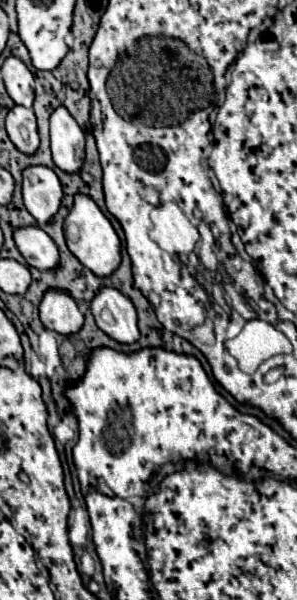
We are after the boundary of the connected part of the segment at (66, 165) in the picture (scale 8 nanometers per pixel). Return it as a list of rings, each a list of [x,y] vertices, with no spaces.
[[[65,107],[51,115],[51,153],[55,165],[65,173],[79,173],[85,157],[85,133]]]

